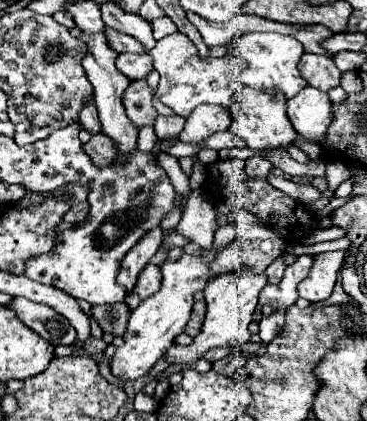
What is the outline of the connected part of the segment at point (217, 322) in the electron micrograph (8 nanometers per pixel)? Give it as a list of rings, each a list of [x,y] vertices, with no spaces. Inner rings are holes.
[[[246,269],[244,273],[228,271],[228,273],[220,273],[220,275],[212,277],[204,289],[208,313],[206,313],[206,319],[202,325],[202,333],[198,337],[194,337],[192,345],[188,345],[188,347],[178,347],[178,345],[170,347],[166,351],[168,363],[194,363],[210,347],[220,347],[220,345],[228,347],[230,343],[236,343],[236,347],[242,347],[244,343],[248,343],[248,339],[250,339],[248,325],[250,325],[254,309],[258,305],[258,295],[266,285],[268,285],[266,273],[254,273],[252,269]]]

